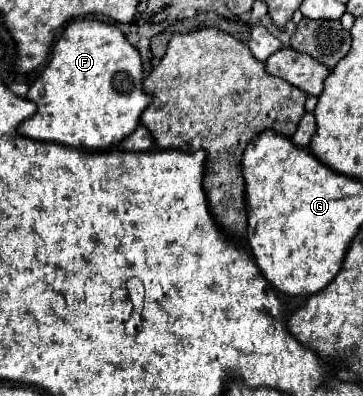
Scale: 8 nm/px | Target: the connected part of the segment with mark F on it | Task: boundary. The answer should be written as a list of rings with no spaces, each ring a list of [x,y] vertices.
[[[97,19],[71,21],[53,45],[45,71],[27,91],[27,99],[37,105],[37,113],[19,125],[19,135],[75,149],[113,149],[135,131],[143,109],[151,101],[143,93],[141,81],[139,51],[115,25]]]

